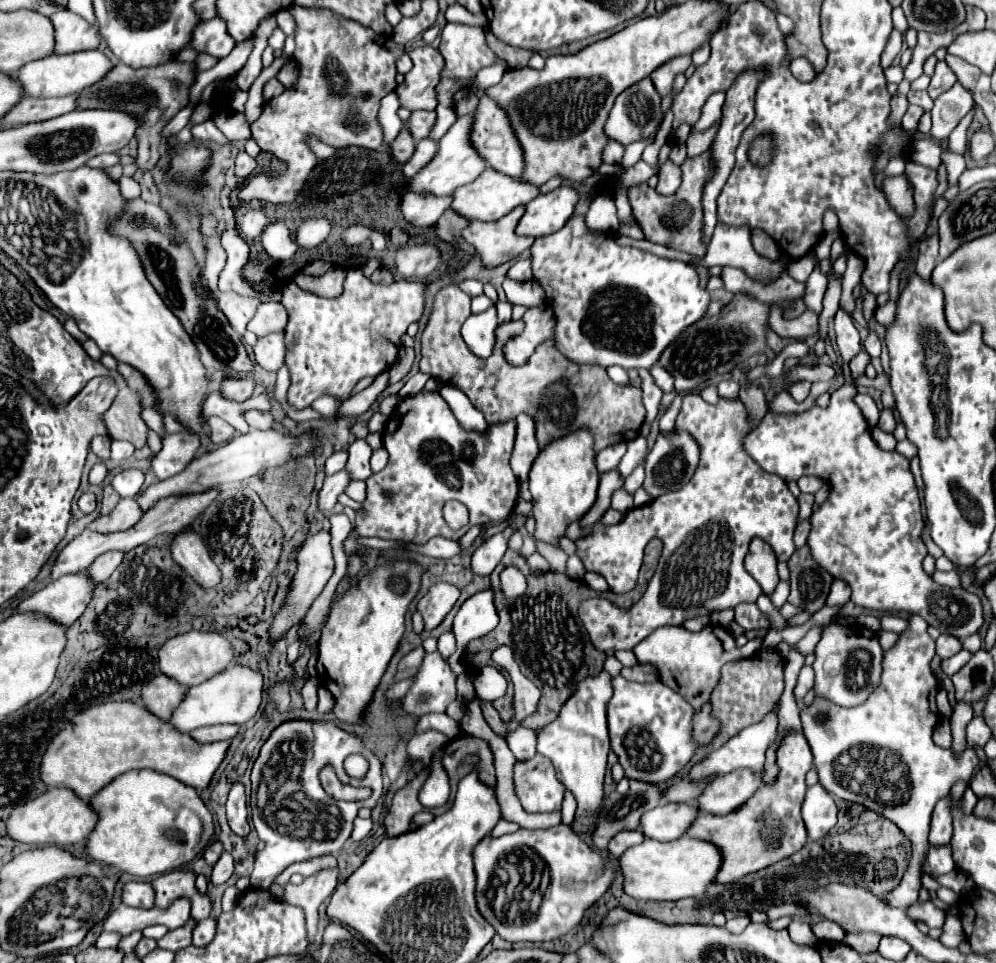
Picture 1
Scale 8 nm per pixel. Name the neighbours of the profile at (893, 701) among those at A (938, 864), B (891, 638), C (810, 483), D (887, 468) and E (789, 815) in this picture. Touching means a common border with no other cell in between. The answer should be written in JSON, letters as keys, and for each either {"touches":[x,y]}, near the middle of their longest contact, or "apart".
{"A":{"touches":[926,855]},"B":{"touches":[894,645]},"C":"apart","D":{"touches":[921,617]},"E":{"touches":[809,747]}}

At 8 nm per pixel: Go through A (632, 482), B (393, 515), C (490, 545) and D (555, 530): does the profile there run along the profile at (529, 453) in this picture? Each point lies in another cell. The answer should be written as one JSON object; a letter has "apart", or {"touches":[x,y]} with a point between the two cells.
{"A":"apart","B":{"touches":[512,451]},"C":"apart","D":{"touches":[532,465]}}

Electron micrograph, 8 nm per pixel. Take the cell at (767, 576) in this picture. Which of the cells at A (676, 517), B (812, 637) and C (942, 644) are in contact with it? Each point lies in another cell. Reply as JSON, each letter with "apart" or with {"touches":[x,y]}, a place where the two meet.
{"A":{"touches":[768,544]},"B":"apart","C":"apart"}

